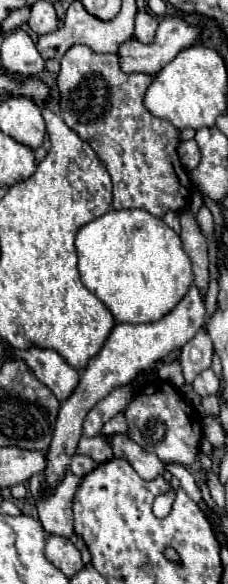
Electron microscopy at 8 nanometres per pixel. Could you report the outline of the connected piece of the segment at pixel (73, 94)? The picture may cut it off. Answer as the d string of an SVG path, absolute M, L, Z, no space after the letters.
M83 44L65 52L57 74L61 118L79 138L91 144L107 166L113 182L113 208L143 208L161 218L169 210L179 212L187 206L191 180L177 156L177 128L155 118L143 106L143 96L151 82L153 74L123 72L119 54L97 54Z

